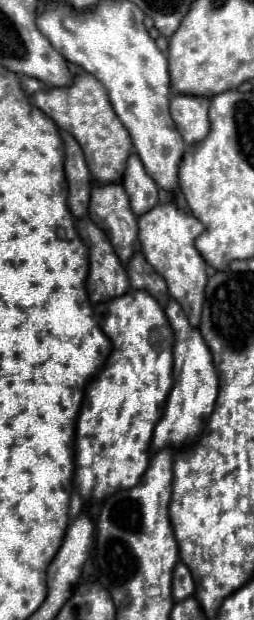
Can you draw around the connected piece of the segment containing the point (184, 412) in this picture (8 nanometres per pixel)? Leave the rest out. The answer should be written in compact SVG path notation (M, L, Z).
M169 300L169 304L165 306L165 314L175 330L175 348L173 348L175 384L167 398L165 414L159 420L155 434L153 434L153 452L161 450L165 446L181 448L181 446L187 446L193 440L197 440L199 432L205 426L205 420L213 412L215 396L219 390L219 380L217 380L213 360L211 360L211 352L209 352L207 344L203 344L203 336L199 336L199 330L191 328L187 314L183 312L183 308L179 308L179 304L175 304L175 300Z

